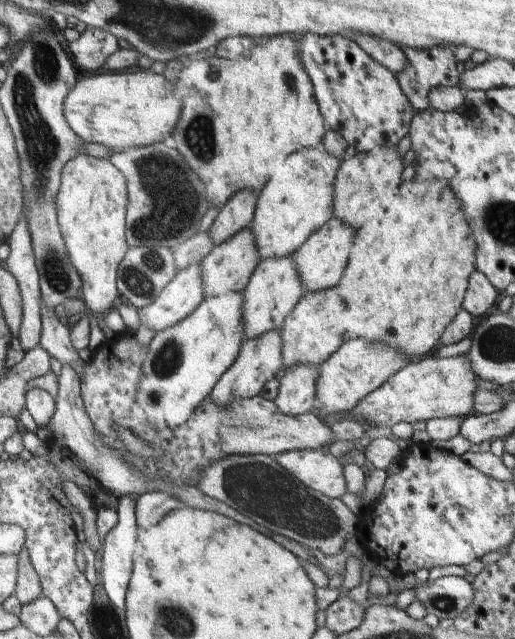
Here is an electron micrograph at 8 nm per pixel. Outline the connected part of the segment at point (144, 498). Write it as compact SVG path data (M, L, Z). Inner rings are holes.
M153 491L138 496L135 502L135 519L138 530L146 530L158 524L160 519L180 506L182 506L181 500L166 491Z

